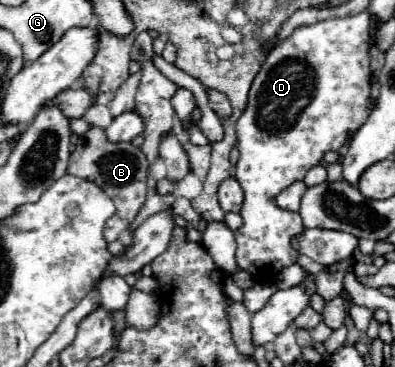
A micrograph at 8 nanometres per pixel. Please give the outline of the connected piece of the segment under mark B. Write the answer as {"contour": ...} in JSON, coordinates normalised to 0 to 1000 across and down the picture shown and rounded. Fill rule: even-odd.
{"contour":[[[230,343],[215,365],[200,371],[195,403],[175,431],[170,474],[241,496],[251,512],[261,512],[281,534],[281,545],[291,545],[296,578],[266,605],[266,627],[261,627],[261,649],[271,659],[306,649],[306,638],[327,627],[332,605],[357,572],[367,550],[367,523],[372,523],[372,458],[377,458],[377,441],[357,414],[357,403],[347,403],[332,387],[276,387],[261,349]]]}

